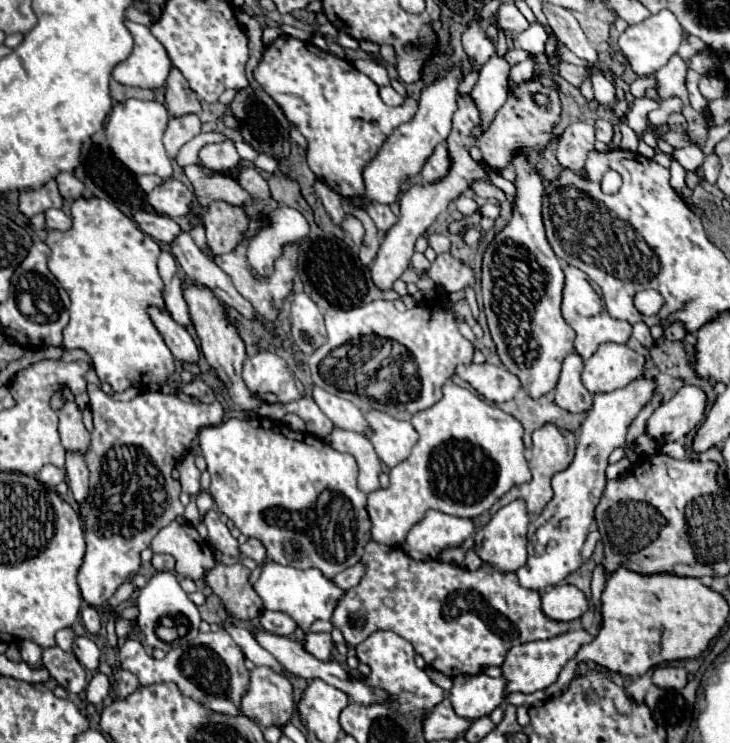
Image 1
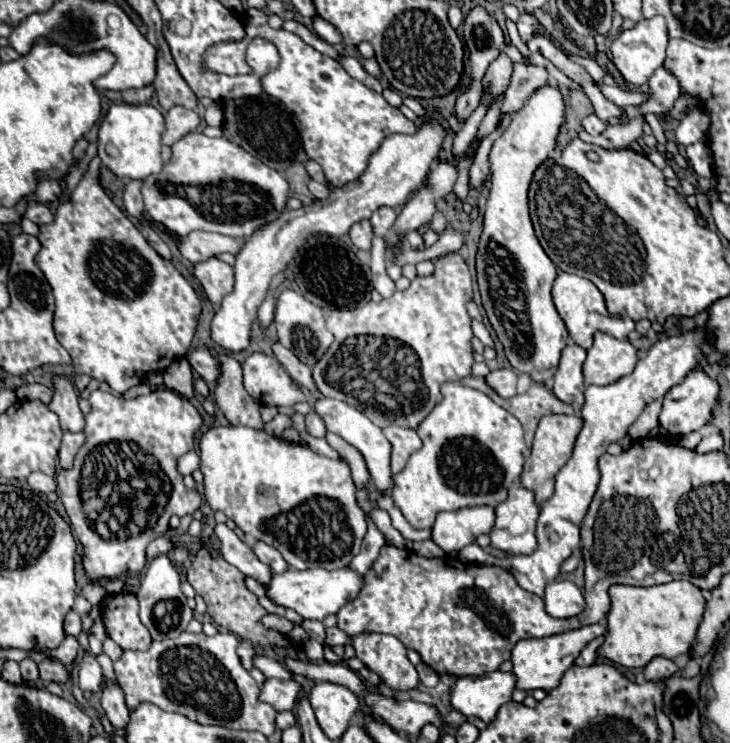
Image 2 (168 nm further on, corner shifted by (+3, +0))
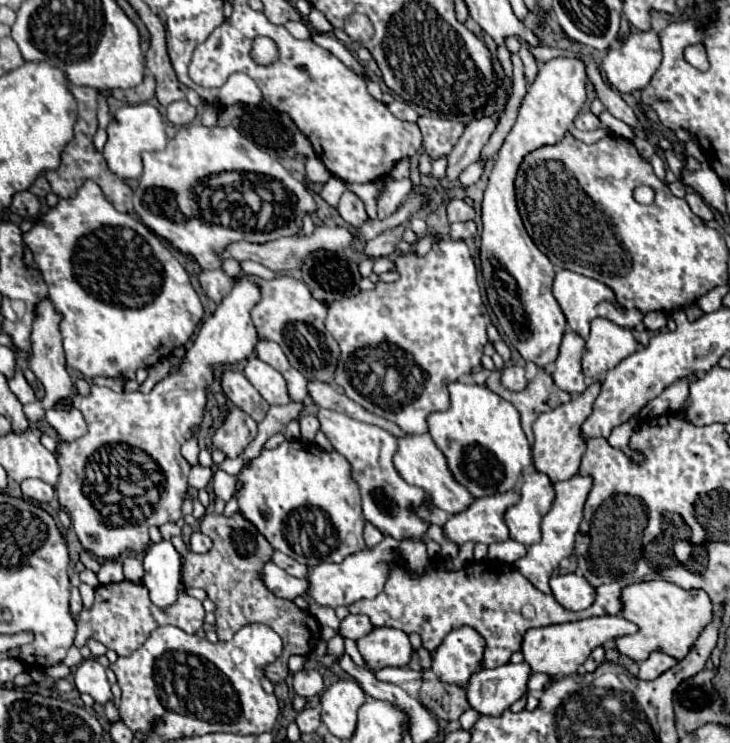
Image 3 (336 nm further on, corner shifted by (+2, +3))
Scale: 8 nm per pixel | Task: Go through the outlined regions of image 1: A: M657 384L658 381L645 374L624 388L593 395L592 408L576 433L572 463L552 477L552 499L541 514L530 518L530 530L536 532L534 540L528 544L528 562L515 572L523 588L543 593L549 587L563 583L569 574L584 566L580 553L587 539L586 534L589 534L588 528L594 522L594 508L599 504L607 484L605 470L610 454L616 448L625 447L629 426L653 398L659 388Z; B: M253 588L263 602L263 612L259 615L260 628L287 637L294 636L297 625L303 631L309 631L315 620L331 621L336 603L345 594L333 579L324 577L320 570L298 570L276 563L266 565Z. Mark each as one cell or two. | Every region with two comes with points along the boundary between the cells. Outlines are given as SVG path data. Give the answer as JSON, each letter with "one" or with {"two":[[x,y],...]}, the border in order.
{"A":"one","B":{"two":[[263,609],[281,611],[296,625]]}}

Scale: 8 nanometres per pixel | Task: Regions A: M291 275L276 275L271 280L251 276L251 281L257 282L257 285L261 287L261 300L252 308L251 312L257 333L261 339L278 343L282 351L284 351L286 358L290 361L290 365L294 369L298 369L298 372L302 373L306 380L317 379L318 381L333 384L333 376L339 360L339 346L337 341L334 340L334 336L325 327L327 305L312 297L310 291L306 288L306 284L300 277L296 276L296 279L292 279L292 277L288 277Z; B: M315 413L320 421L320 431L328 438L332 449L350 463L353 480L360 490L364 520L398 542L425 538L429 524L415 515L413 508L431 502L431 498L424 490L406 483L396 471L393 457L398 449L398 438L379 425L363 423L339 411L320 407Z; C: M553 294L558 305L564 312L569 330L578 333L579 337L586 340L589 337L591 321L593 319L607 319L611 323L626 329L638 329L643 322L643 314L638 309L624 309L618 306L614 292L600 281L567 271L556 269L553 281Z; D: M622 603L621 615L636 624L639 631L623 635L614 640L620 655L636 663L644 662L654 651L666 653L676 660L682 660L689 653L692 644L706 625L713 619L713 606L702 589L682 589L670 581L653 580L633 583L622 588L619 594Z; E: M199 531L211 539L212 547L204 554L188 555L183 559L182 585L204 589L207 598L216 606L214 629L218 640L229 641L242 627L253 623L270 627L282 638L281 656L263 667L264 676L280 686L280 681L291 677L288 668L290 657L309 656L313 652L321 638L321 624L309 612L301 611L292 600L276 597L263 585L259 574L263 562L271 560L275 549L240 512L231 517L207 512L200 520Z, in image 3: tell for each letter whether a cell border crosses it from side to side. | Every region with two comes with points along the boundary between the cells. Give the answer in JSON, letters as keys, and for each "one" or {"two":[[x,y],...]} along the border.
{"A":"one","B":"one","C":"one","D":"one","E":"one"}

